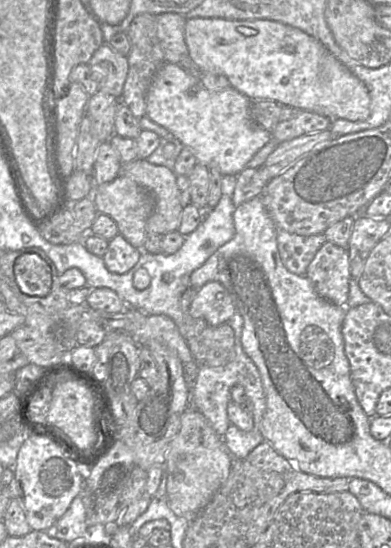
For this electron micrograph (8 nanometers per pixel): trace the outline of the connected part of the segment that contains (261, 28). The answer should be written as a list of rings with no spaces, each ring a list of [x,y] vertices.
[[[189,18],[185,42],[192,63],[201,72],[225,75],[230,87],[251,100],[273,100],[331,119],[365,121],[371,114],[366,85],[318,40],[277,21]]]

